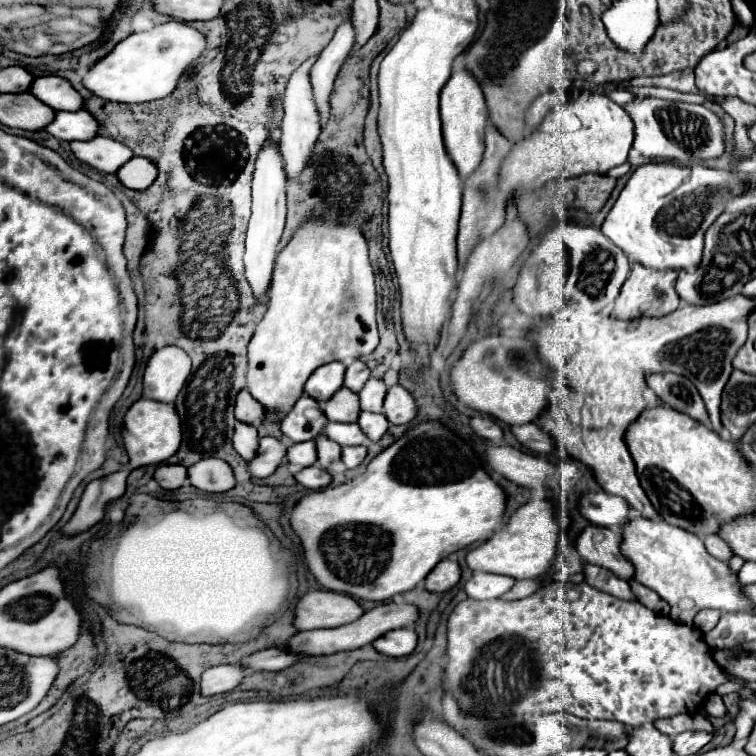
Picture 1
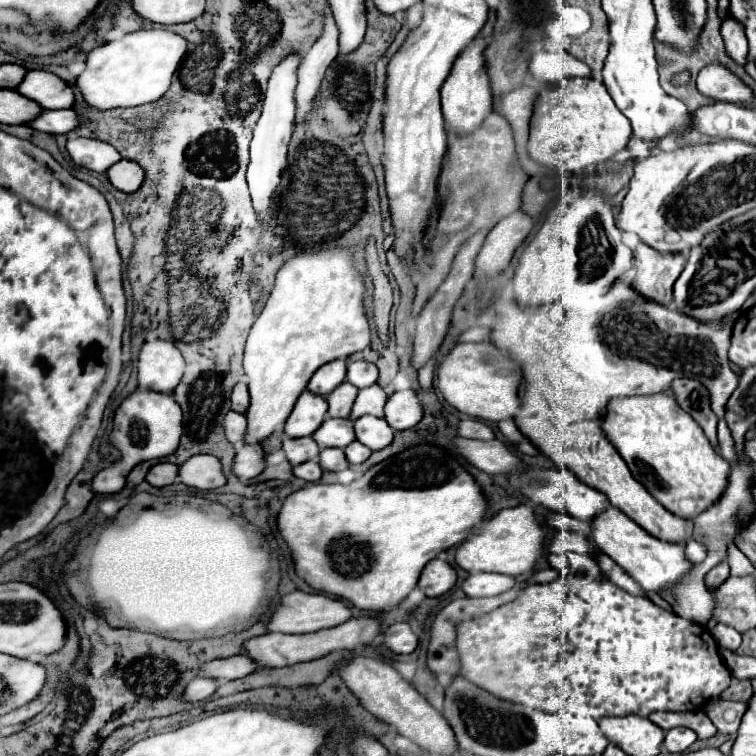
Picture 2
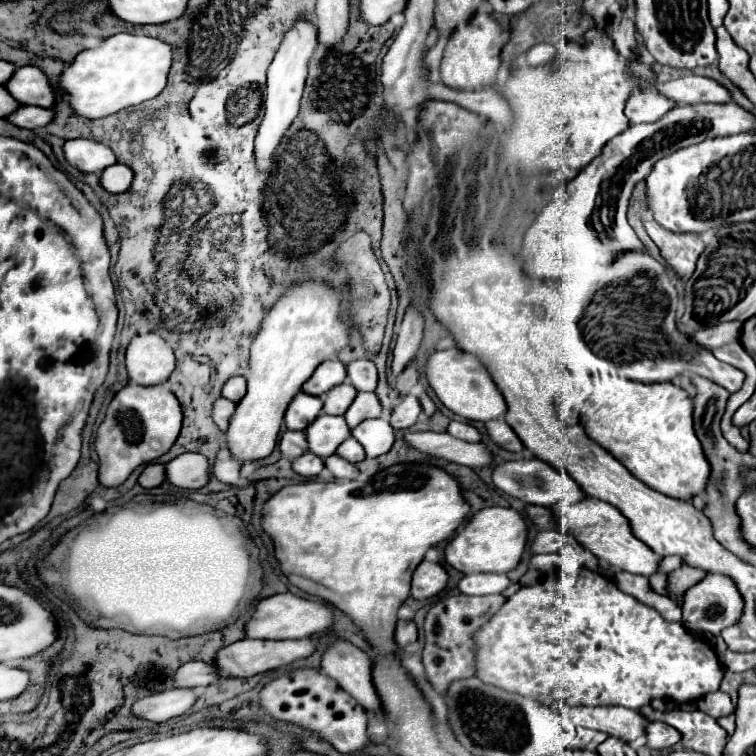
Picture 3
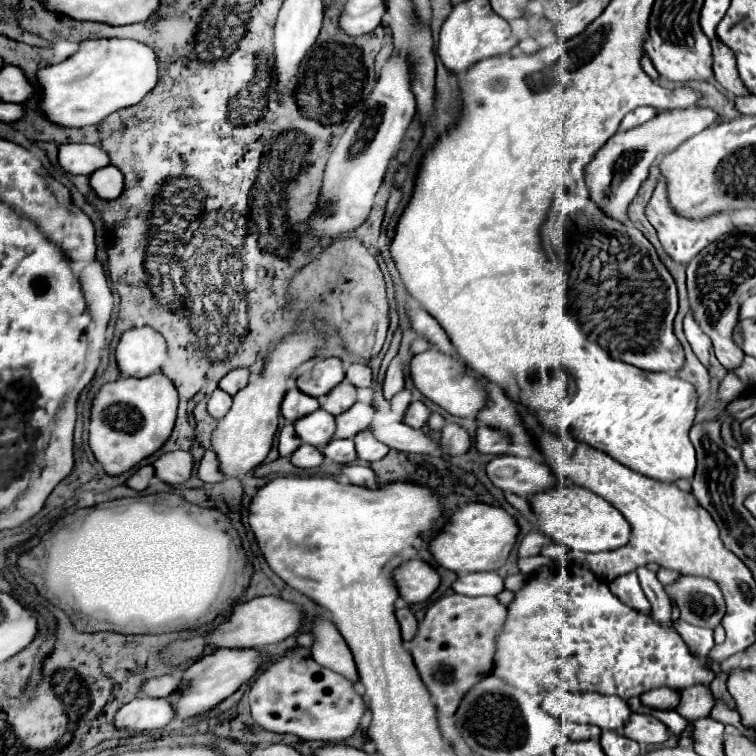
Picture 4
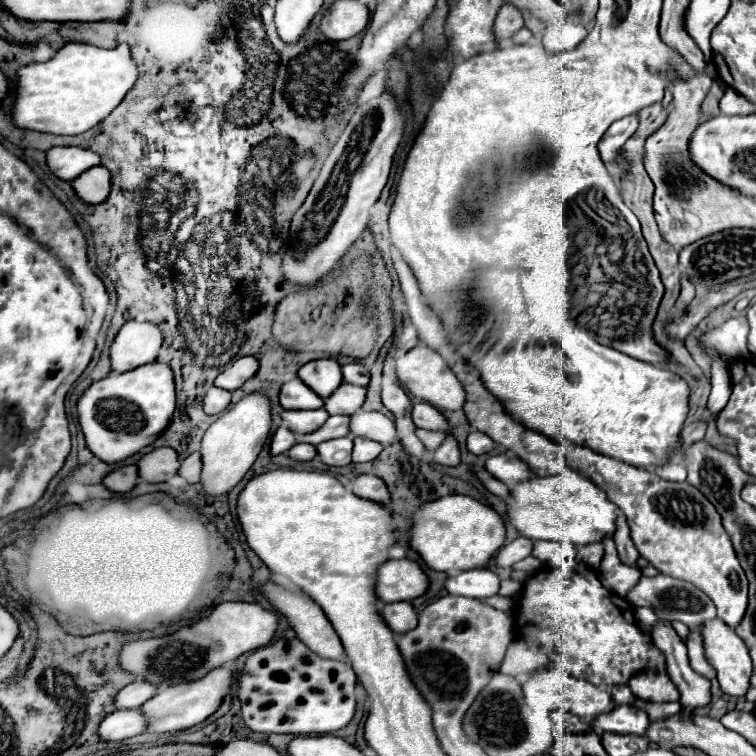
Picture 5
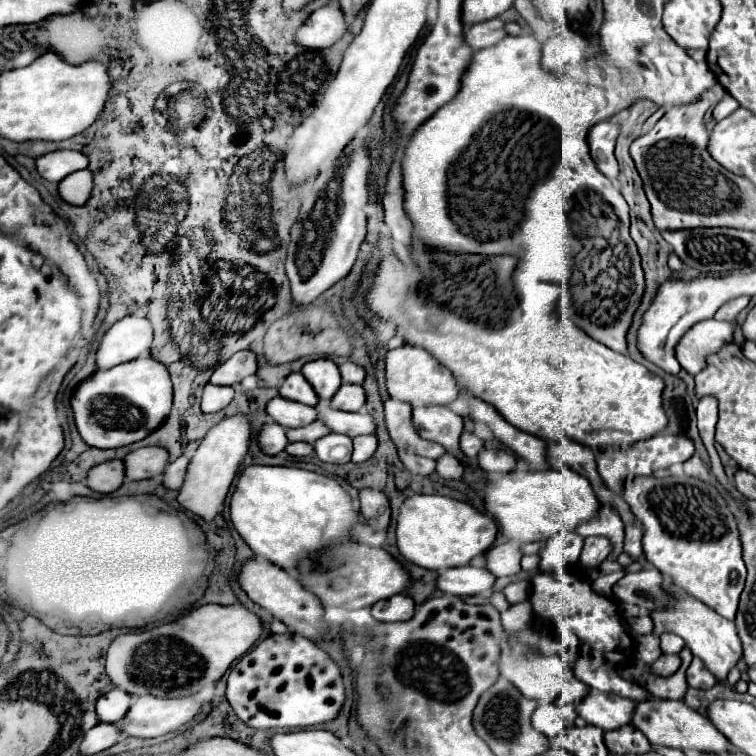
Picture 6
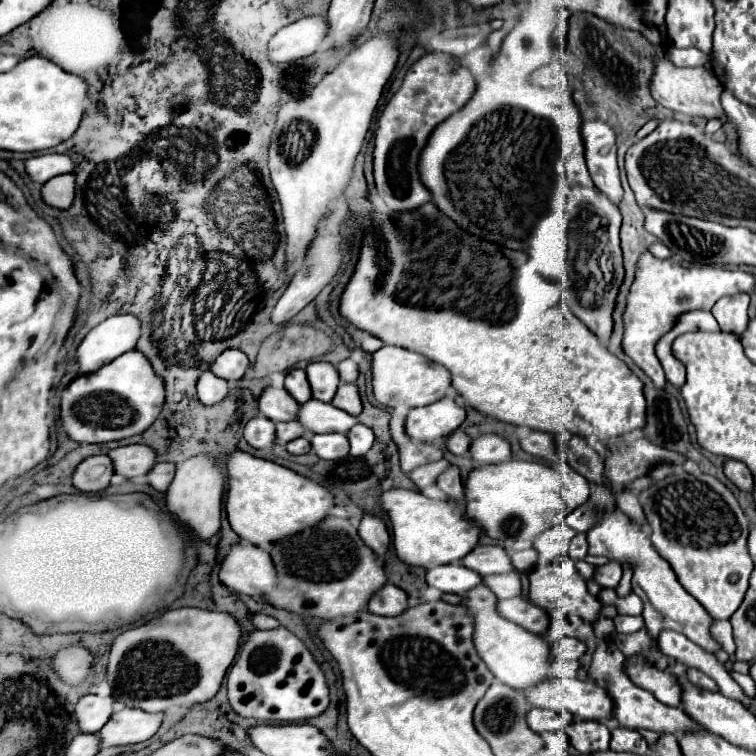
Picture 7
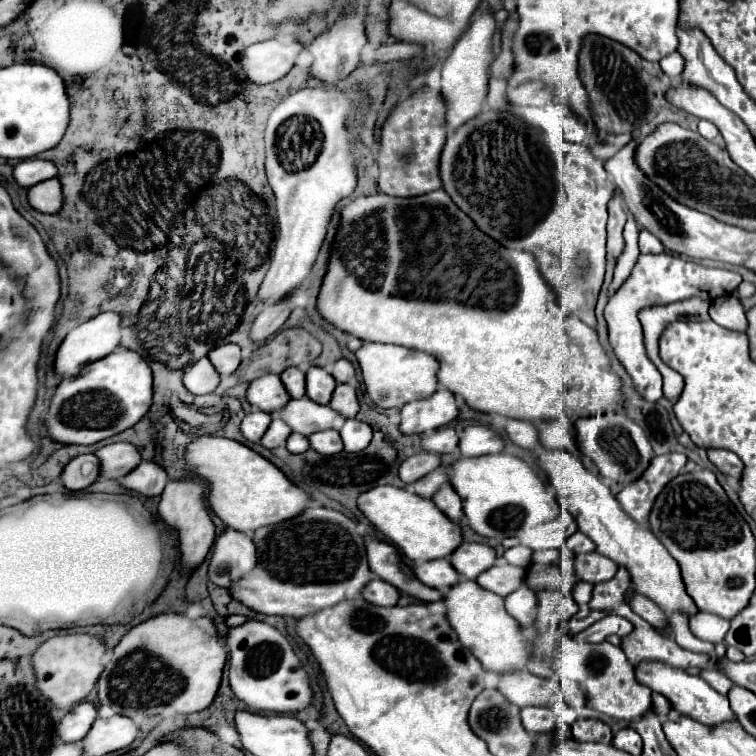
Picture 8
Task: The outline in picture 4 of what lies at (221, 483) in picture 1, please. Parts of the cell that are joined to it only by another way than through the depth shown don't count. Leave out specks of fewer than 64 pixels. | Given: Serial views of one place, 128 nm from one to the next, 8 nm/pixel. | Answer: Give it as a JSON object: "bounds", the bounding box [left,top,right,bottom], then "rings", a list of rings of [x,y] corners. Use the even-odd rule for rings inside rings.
{"bounds":[154,450,192,484],"rings":[[[174,450],[162,454],[154,464],[154,476],[168,484],[180,484],[190,478],[192,456],[184,450]]]}

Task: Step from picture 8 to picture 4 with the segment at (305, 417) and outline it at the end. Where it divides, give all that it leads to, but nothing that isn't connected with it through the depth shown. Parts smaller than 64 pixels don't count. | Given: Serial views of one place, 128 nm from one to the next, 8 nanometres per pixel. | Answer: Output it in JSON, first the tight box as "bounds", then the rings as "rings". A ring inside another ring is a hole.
{"bounds":[370,422,442,454],"rings":[[[404,422],[370,424],[370,430],[388,448],[394,448],[394,450],[400,450],[400,452],[442,454],[440,444],[434,444],[422,430],[414,430],[408,424],[404,424]]]}

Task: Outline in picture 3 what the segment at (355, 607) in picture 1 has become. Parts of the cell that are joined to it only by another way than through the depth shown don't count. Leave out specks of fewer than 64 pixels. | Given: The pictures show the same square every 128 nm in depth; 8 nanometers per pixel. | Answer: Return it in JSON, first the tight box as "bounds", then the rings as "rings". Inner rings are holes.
{"bounds":[244,592,332,640],"rings":[[[284,592],[270,598],[262,598],[254,608],[252,618],[246,622],[244,632],[246,638],[258,638],[258,640],[294,640],[320,634],[328,630],[330,624],[332,624],[332,610],[326,608],[322,602],[298,598],[290,592]]]}

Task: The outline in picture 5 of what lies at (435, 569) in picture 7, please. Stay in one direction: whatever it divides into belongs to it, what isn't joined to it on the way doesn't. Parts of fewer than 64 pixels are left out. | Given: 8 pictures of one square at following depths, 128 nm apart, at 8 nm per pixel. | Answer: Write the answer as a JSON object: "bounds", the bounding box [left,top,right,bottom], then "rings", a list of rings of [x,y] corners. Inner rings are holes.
{"bounds":[446,566,500,598],"rings":[[[488,566],[478,570],[460,570],[460,572],[446,572],[446,590],[454,596],[468,596],[468,598],[490,598],[498,594],[500,578]]]}

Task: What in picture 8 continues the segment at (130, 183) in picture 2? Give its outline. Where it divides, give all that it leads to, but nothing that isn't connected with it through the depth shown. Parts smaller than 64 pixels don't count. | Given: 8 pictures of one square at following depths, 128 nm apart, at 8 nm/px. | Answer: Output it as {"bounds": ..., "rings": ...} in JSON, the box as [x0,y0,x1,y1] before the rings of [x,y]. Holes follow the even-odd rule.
{"bounds":[28,178,62,214],"rings":[[[50,178],[28,188],[28,204],[38,212],[56,214],[62,206],[62,186],[58,178]]]}

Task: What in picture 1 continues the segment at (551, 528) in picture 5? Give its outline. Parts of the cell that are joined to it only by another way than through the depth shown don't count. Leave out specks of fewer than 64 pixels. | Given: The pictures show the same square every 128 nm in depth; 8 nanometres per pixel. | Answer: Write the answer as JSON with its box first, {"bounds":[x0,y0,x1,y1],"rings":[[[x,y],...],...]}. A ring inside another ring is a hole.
{"bounds":[620,516,752,626],"rings":[[[636,516],[622,526],[620,550],[634,566],[634,580],[664,598],[670,604],[670,618],[676,622],[692,626],[694,616],[704,608],[716,608],[722,612],[752,610],[748,598],[740,592],[738,576],[730,572],[728,562],[712,558],[702,540],[690,532]]]}

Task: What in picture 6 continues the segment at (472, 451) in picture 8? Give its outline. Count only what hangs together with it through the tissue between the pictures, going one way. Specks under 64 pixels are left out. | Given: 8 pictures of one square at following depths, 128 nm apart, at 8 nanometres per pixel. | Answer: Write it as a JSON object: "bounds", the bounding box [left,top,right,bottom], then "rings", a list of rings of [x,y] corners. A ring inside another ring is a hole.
{"bounds":[478,448,516,474],"rings":[[[484,448],[478,456],[478,466],[488,474],[504,474],[516,468],[516,460],[514,454],[502,448]]]}

